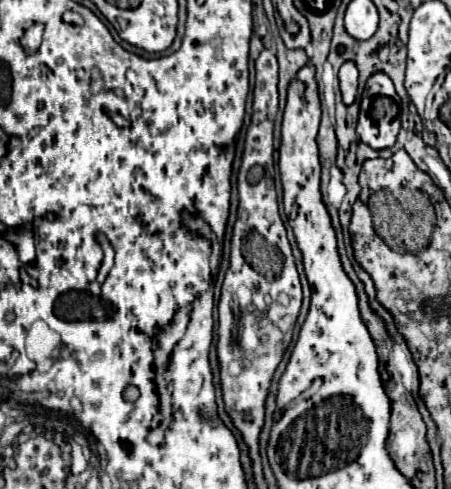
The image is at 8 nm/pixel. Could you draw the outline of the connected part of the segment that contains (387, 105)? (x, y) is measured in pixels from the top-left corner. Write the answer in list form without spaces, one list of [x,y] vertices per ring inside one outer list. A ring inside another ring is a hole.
[[[375,96],[359,114],[357,134],[375,150],[391,148],[399,132],[399,106],[387,96]]]

